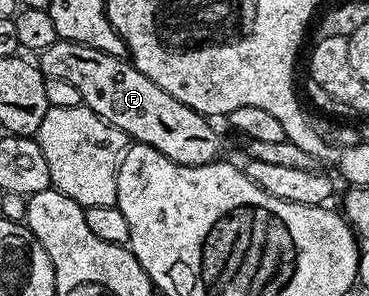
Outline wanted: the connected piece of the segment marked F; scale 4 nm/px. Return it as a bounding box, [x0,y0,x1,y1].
[38,38,221,164]

